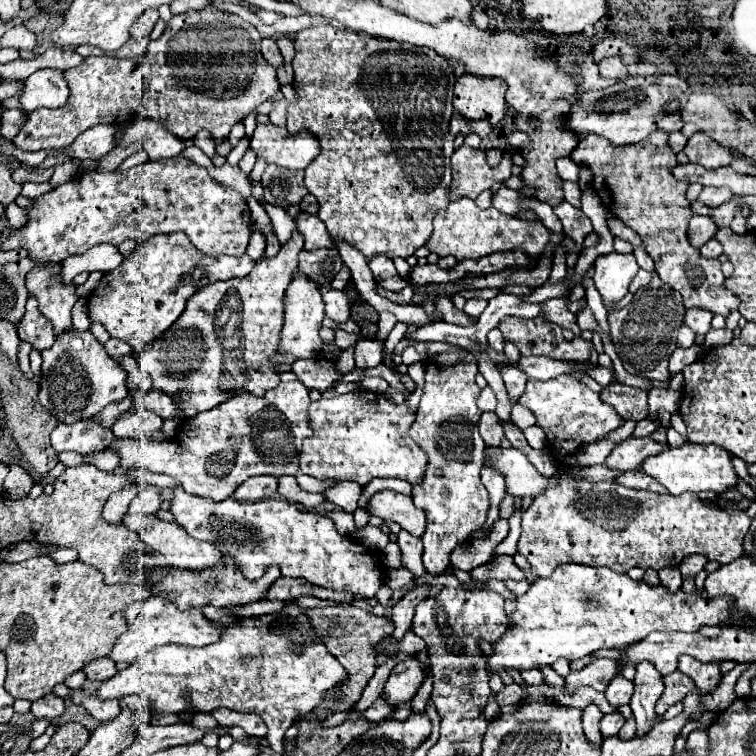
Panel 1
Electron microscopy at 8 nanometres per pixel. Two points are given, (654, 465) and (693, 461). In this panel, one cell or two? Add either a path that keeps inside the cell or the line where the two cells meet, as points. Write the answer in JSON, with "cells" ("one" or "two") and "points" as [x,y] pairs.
{"cells":"one","points":[[673,470]]}

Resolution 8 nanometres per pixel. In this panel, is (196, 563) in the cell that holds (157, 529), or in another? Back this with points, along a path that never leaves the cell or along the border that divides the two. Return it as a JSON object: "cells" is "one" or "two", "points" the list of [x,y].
{"cells":"one","points":[[199,555]]}

